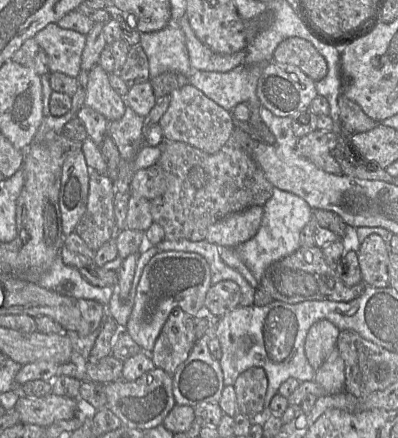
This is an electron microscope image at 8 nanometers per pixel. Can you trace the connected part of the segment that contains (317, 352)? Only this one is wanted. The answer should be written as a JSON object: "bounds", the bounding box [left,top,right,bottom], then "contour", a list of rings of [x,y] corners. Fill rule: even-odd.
{"bounds":[305,319,340,369],"contour":[[[327,319],[315,322],[305,339],[305,355],[311,366],[318,369],[336,346],[340,330]]]}

